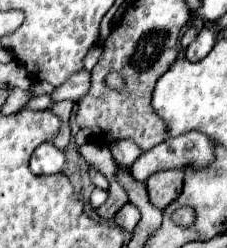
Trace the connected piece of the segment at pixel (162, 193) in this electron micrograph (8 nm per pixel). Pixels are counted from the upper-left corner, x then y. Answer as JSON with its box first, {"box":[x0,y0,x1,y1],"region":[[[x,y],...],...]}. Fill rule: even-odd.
{"box":[145,168,183,210],"region":[[[173,168],[173,170],[163,170],[157,174],[151,174],[145,184],[147,184],[149,200],[153,202],[153,206],[163,210],[177,198],[177,194],[181,194],[183,170]]]}

